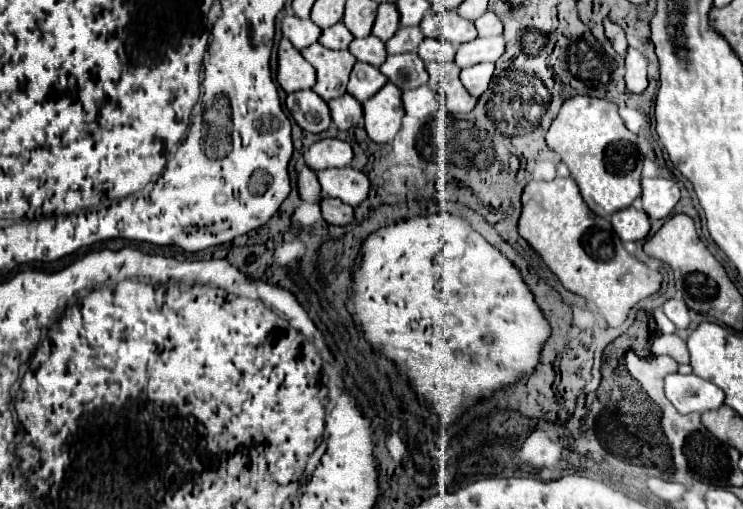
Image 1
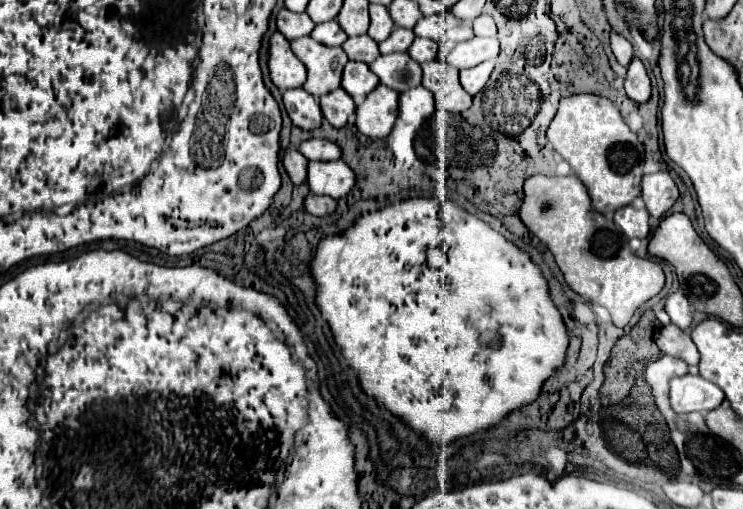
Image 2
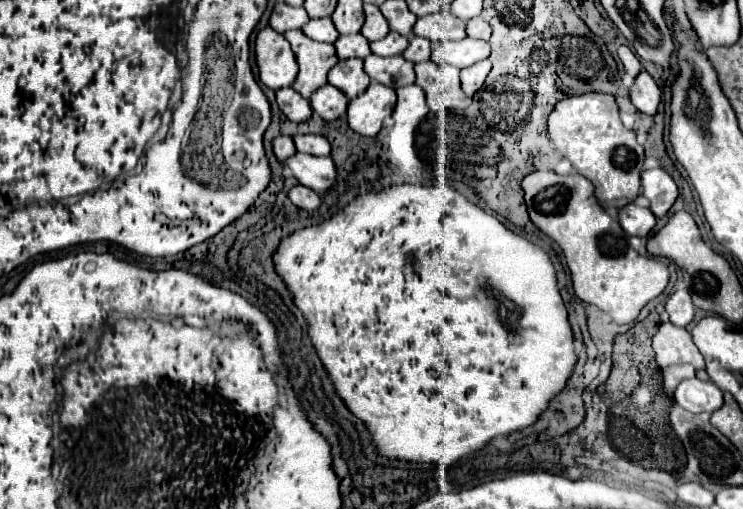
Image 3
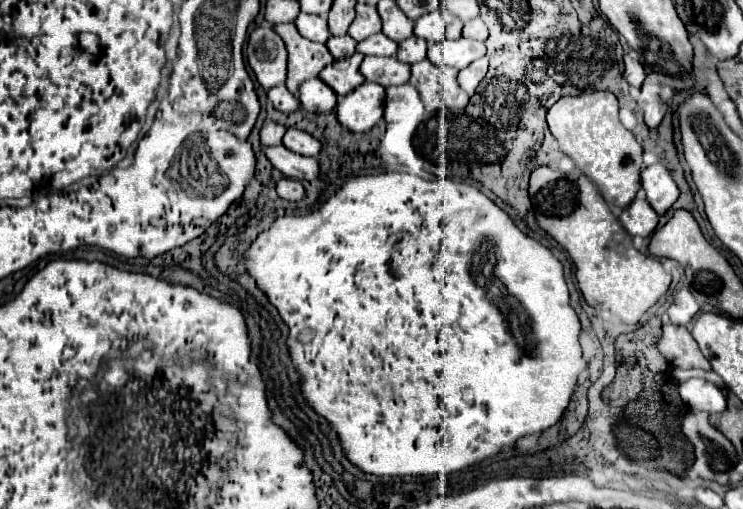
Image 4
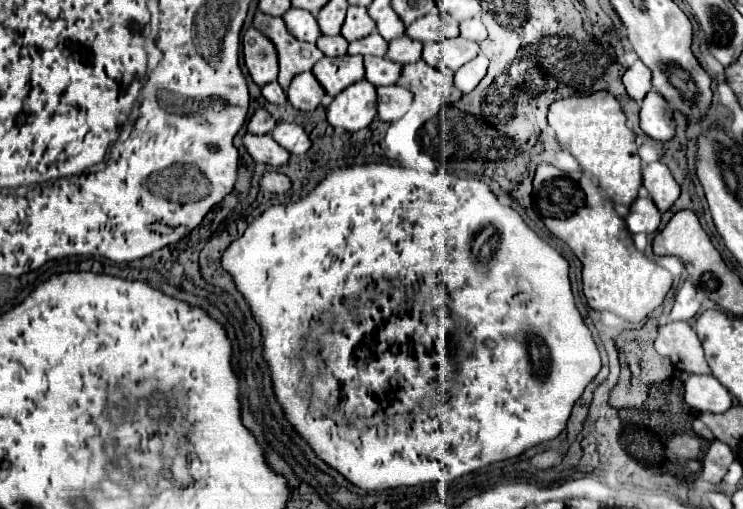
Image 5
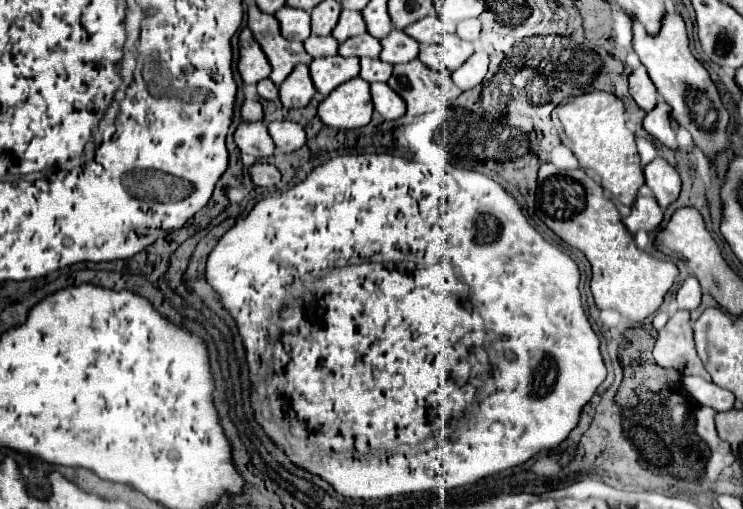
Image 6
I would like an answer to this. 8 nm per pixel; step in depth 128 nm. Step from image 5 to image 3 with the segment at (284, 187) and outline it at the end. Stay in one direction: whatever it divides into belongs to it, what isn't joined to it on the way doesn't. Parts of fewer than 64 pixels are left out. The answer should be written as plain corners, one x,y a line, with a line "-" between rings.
302,184
290,188
288,198
292,200
294,206
304,208
304,210
316,210
320,206
320,196
314,190
310,190
310,188
302,186

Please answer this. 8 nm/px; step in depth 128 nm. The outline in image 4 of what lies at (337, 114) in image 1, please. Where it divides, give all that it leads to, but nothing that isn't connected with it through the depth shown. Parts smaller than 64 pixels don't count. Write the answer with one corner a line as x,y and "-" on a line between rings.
310,78
300,84
298,102
308,112
332,112
336,108
336,94
320,78

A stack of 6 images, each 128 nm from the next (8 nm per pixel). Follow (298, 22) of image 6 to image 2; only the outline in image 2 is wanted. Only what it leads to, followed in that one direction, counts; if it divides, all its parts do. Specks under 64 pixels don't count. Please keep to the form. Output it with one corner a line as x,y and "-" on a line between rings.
328,20
328,22
316,24
310,36
312,36
314,40
318,40
320,44
326,44
326,46
342,46
344,40
348,38
348,36
344,34
344,30
338,26
336,20

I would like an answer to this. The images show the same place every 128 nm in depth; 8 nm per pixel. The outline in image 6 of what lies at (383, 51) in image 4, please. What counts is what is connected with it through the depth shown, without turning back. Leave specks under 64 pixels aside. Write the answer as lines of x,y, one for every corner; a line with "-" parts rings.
370,34
352,36
338,46
338,54
340,56
358,56
358,58
362,58
362,56
376,58
380,54
380,42

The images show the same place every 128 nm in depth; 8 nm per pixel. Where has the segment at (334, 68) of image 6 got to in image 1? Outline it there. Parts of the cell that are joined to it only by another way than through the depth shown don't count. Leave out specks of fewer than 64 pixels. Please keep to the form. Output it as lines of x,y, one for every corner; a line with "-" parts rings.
356,62
350,72
348,94
352,94
360,104
366,102
372,94
376,94
388,82
386,76
380,74
378,68
368,66
364,62

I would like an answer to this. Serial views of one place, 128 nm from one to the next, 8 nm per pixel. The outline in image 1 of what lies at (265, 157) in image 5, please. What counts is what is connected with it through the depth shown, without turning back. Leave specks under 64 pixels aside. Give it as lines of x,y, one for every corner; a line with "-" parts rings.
352,166
320,170
318,182
324,196
338,198
350,206
358,206
368,196
368,188
370,188
366,174
354,170

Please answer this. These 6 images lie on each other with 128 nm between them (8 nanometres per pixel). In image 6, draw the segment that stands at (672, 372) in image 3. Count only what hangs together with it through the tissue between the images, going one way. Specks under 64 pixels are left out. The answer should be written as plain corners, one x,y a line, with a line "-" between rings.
678,310
670,316
666,326
658,332
654,344
654,360
662,368
674,368
684,376
708,378
692,338
692,322
688,310

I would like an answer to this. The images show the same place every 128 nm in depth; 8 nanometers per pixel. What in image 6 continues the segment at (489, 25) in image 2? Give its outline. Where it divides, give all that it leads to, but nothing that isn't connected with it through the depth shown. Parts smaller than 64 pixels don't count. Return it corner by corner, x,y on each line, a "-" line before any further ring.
470,18
470,20
462,20
456,28
456,34
462,38
462,40
468,40
468,42
474,42
478,36
480,36
480,20
478,18

